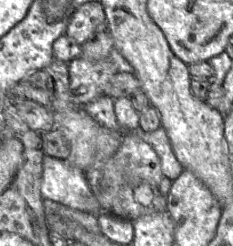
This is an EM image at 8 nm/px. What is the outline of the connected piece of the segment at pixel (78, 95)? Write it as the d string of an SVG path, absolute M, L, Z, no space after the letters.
M80 56L68 62L69 88L72 101L83 106L103 95L103 89L118 71L109 59L90 61Z

